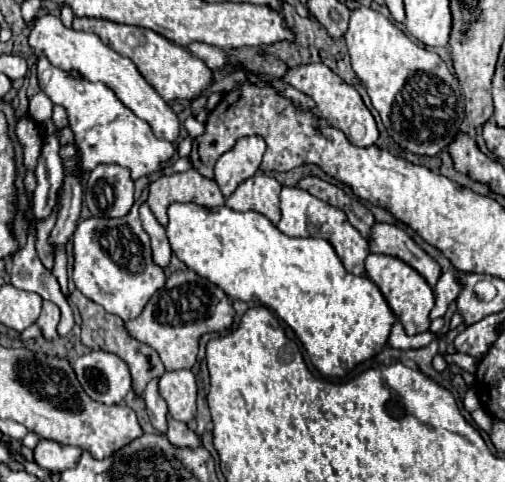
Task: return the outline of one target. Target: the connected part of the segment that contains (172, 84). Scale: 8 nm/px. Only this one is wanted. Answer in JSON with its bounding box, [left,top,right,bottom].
[74,18,212,100]

